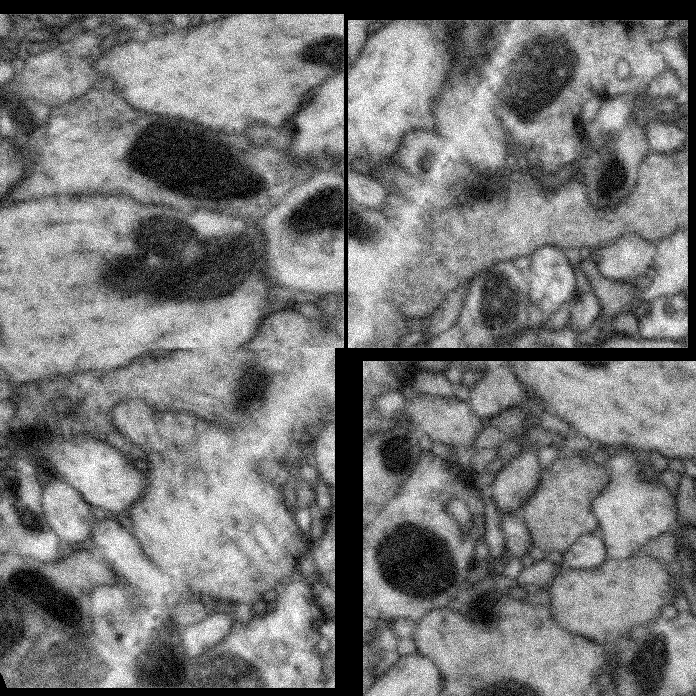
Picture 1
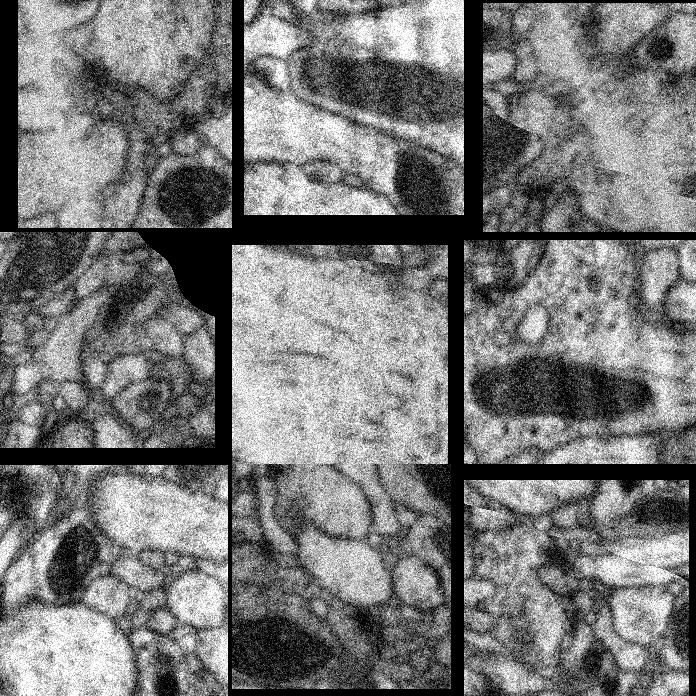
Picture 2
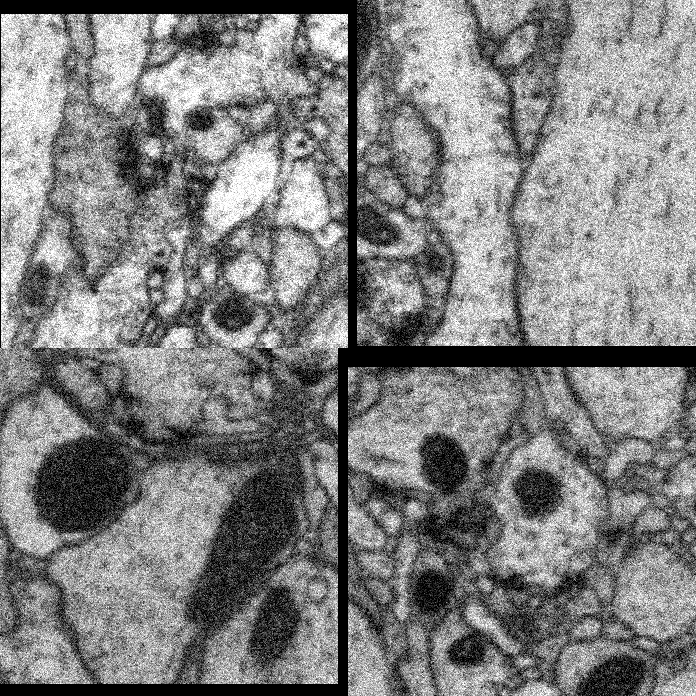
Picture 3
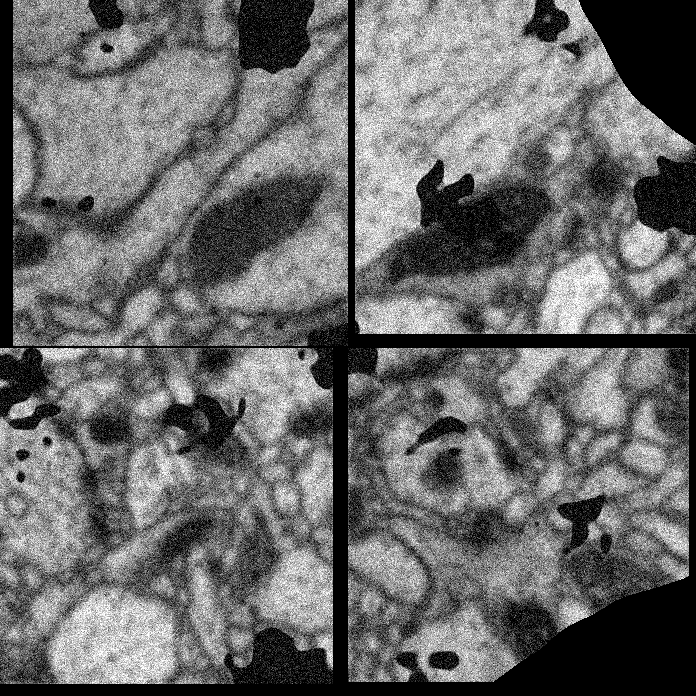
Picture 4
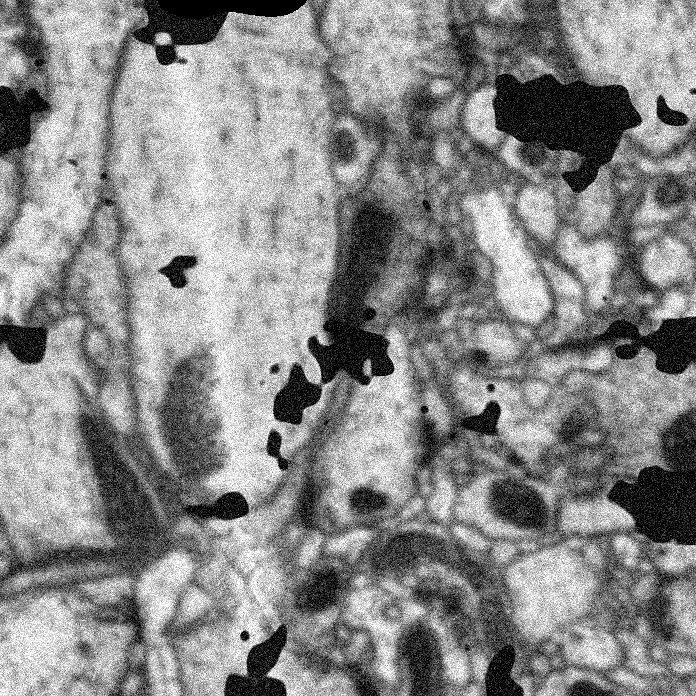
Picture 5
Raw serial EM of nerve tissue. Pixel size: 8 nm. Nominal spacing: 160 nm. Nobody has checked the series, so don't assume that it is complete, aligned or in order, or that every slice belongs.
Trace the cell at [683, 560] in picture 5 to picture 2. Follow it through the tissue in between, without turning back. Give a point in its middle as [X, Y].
[153, 38]

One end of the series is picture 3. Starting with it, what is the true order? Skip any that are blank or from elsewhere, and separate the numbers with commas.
3, 5, 4, 2, 1

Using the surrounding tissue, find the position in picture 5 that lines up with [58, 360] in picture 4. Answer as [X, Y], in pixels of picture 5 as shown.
[183, 575]

